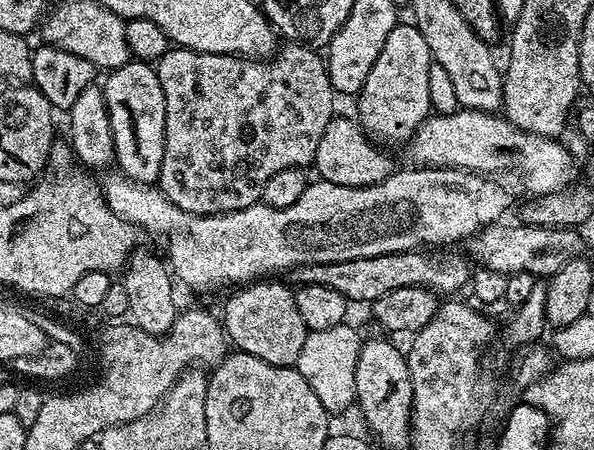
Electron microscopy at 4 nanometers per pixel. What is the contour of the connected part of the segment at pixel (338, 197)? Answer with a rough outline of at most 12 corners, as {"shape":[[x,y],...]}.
{"shape":[[397,169],[313,181],[290,208],[182,212],[103,175],[192,290],[467,240],[507,208],[491,177]]}

